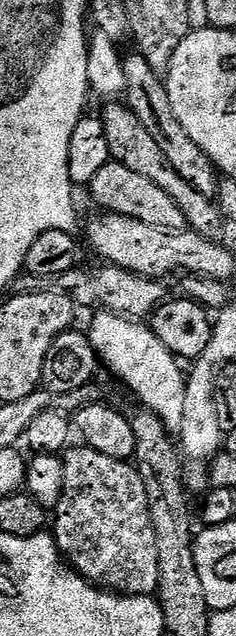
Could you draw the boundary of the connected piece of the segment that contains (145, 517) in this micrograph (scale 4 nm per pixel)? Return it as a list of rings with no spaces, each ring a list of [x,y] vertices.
[[[86,444],[78,445],[72,445],[61,454],[63,495],[53,511],[55,547],[67,565],[92,586],[120,596],[154,595],[159,589],[157,536],[153,536],[153,520],[149,520],[149,496],[145,496],[145,484],[138,470],[130,461],[110,458]]]

